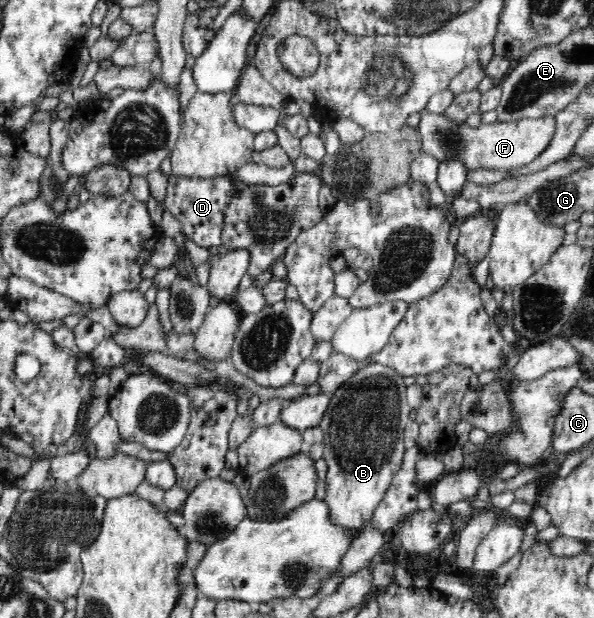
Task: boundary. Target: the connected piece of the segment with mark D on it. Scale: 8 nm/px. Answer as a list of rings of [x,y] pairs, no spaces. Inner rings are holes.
[[[170,176],[163,207],[179,222],[182,233],[198,246],[207,248],[221,245],[223,209],[231,201],[239,183],[232,177],[189,178]]]

